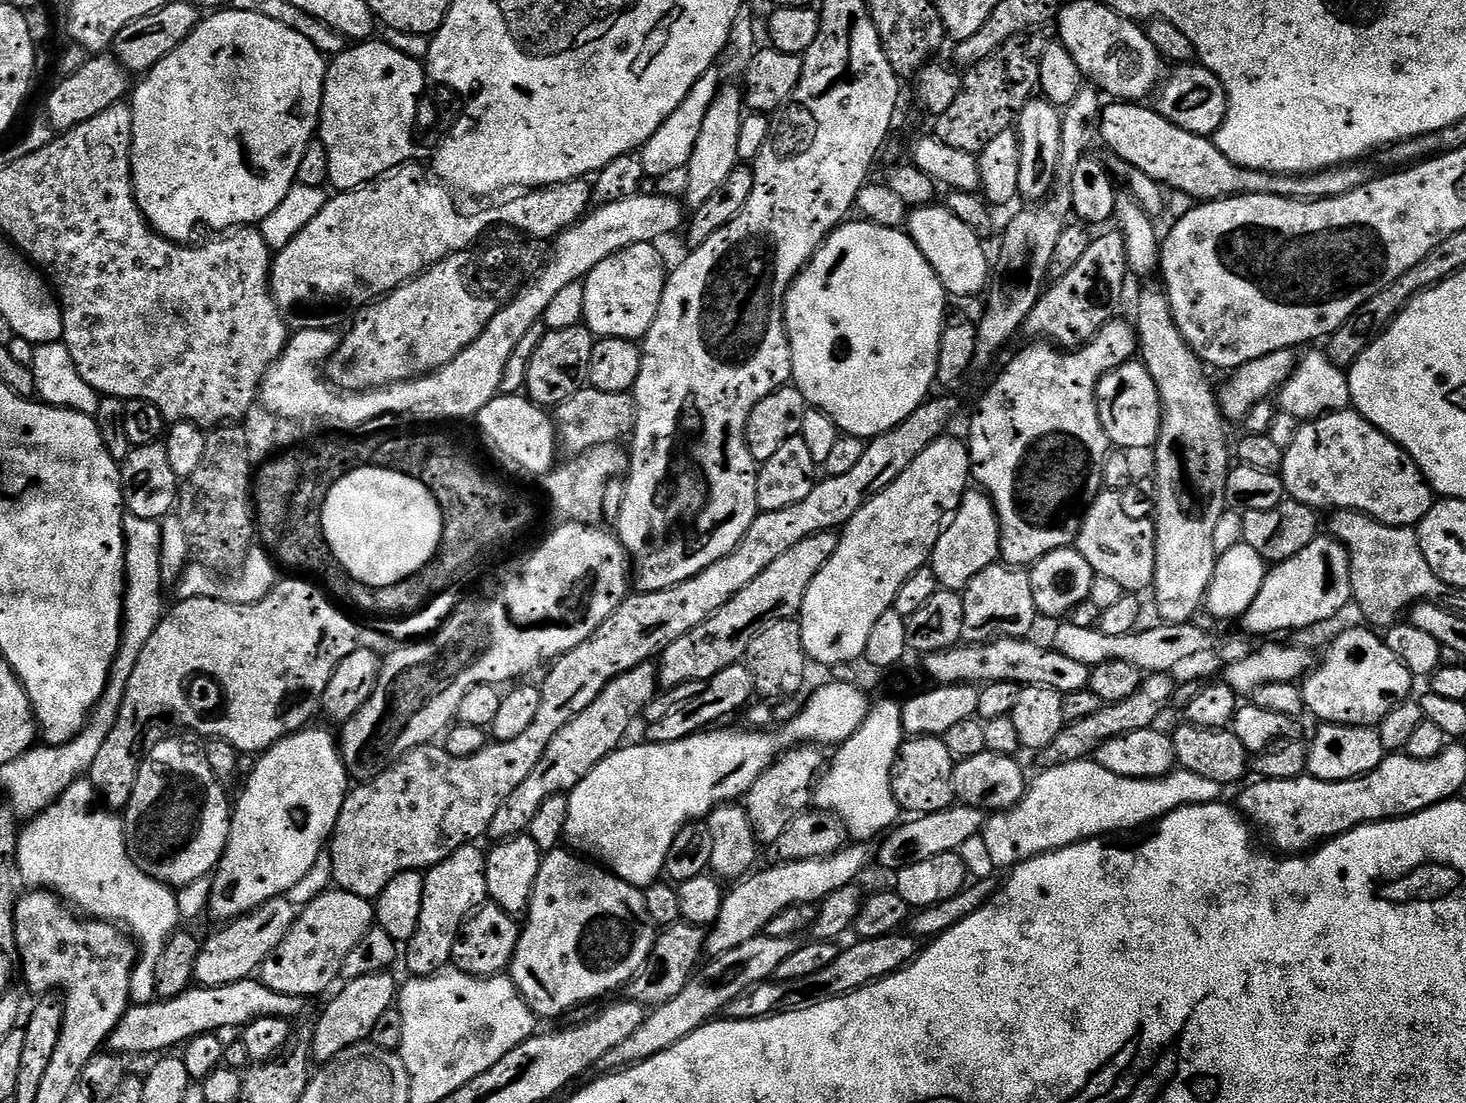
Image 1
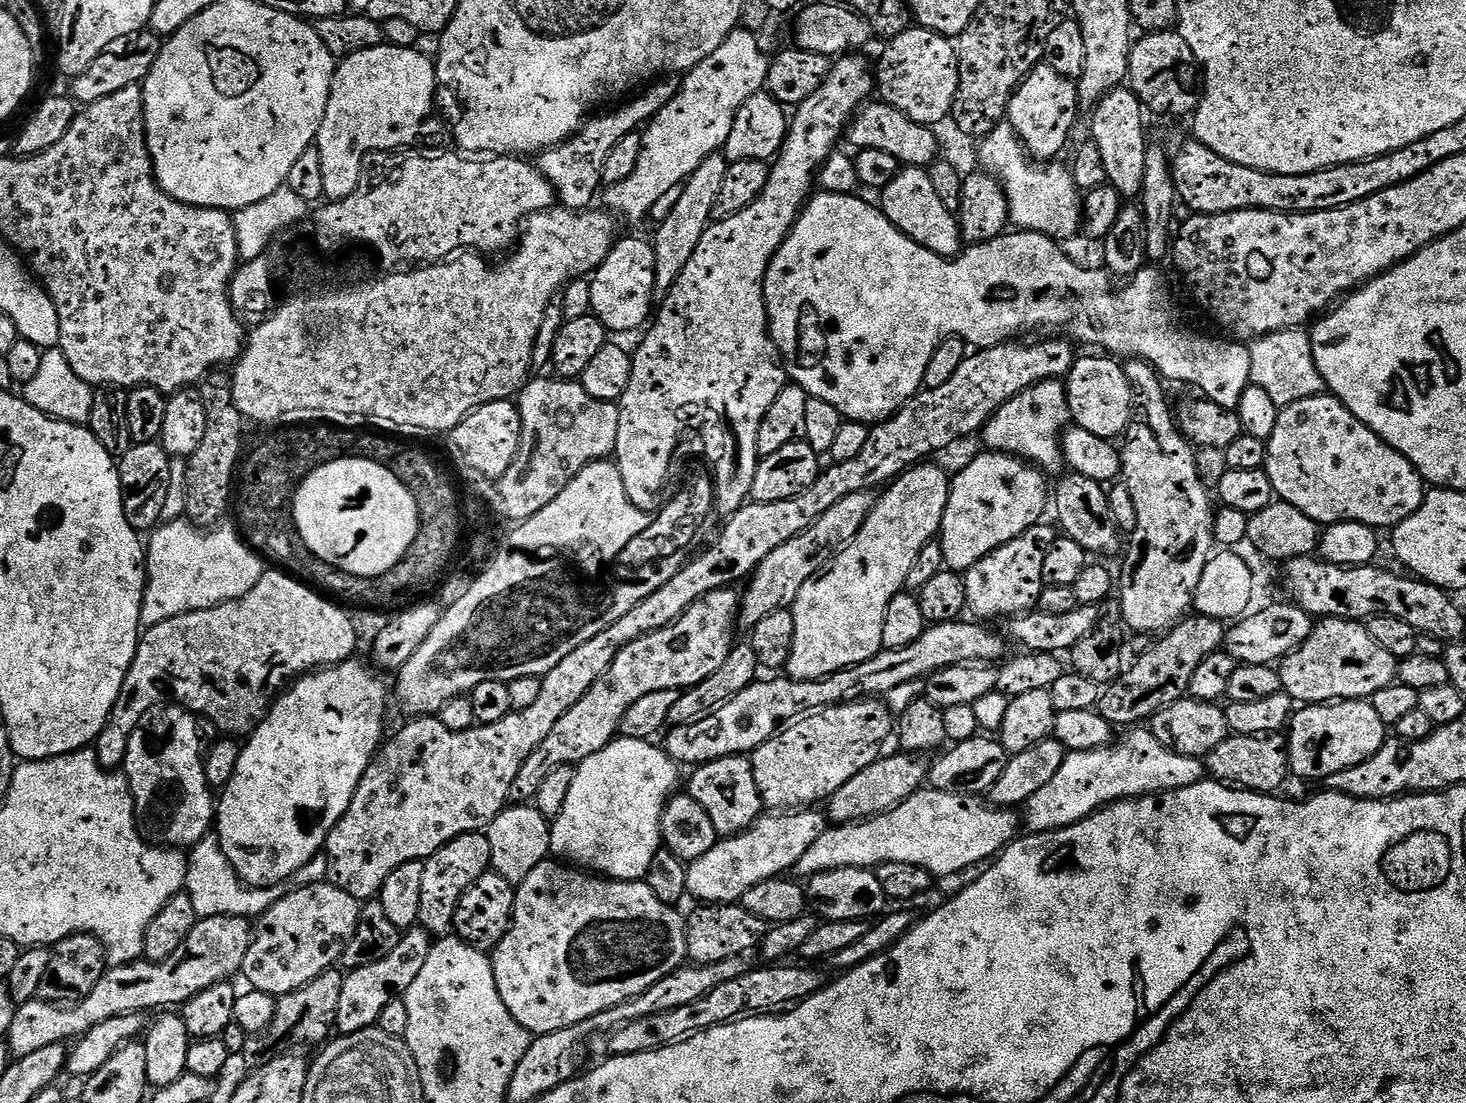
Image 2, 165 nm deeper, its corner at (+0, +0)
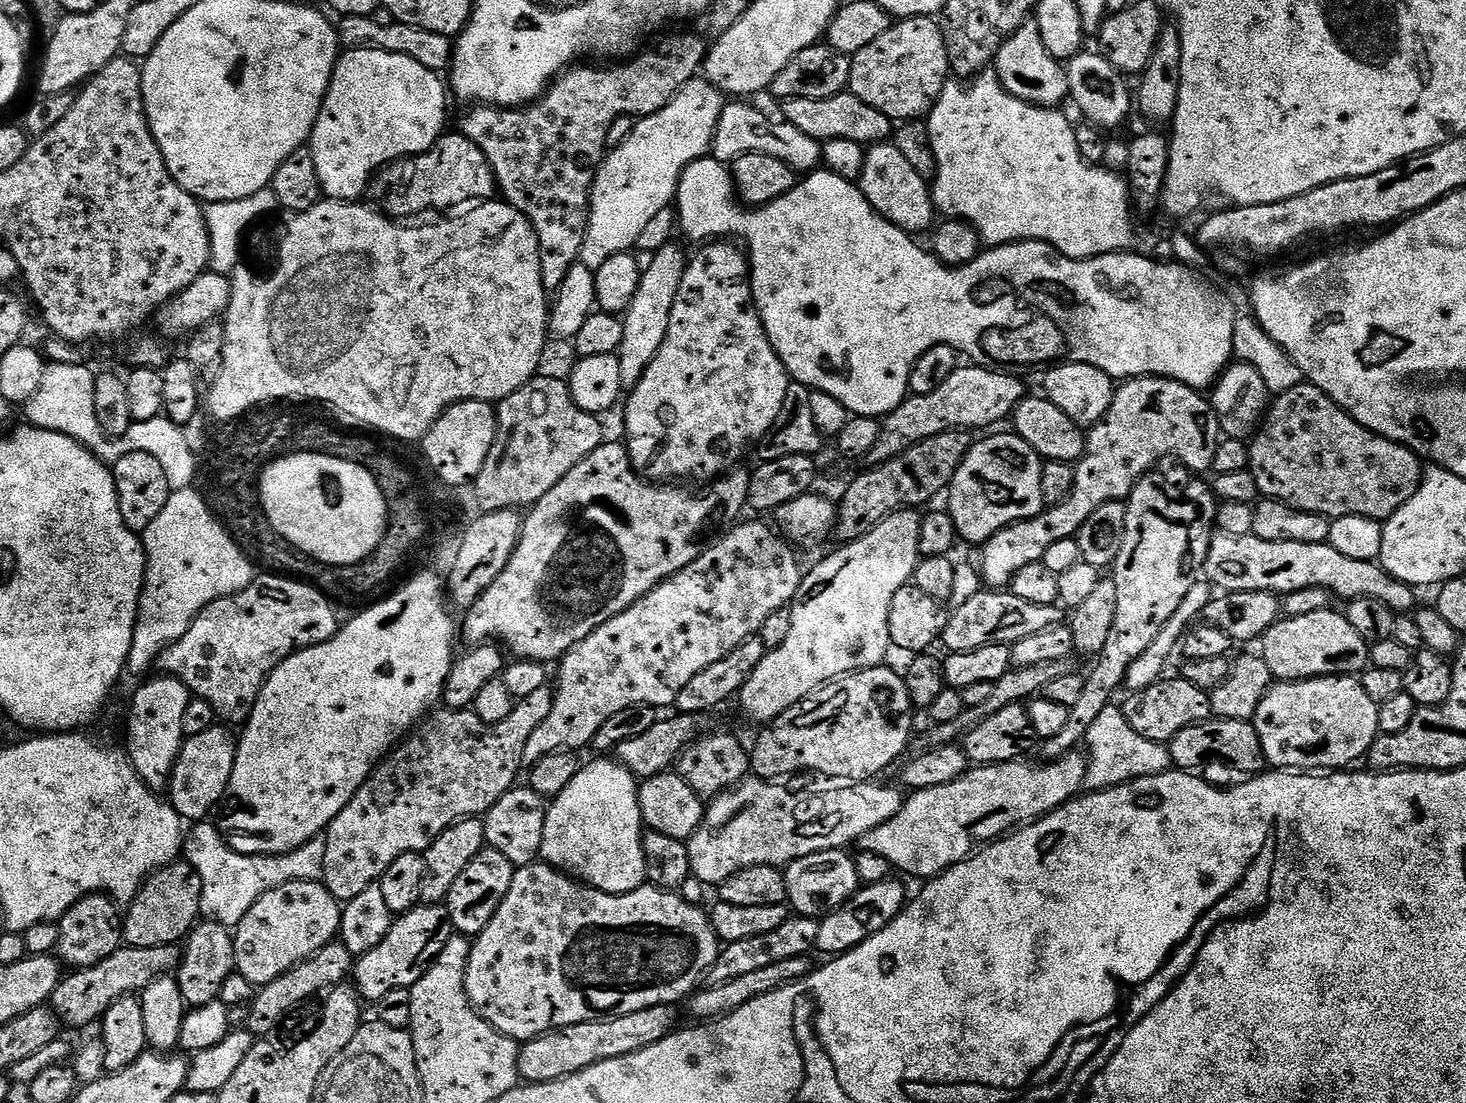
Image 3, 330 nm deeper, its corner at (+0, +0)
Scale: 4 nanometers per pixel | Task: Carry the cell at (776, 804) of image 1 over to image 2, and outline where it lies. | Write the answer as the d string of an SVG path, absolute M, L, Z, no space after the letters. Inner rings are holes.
M880 698L855 700L849 704L835 704L821 708L787 725L756 751L750 759L754 770L754 782L758 782L758 794L768 810L800 810L805 806L816 806L819 800L827 801L840 787L859 771L866 769L882 756L880 747L894 732L894 713Z

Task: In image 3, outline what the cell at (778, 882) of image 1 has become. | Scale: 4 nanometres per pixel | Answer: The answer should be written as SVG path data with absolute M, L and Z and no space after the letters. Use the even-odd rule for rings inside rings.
M1083 751L1068 752L1061 760L1039 762L1040 764L1024 764L1023 759L1011 760L1005 764L985 764L973 767L962 778L954 782L946 782L946 786L934 786L926 790L915 790L905 799L902 810L890 818L890 822L882 822L874 830L870 830L858 842L859 851L869 851L886 858L893 869L905 877L924 876L931 878L952 868L958 862L968 859L977 850L989 845L1001 836L1019 829L1025 824L1048 816L1056 808L1061 808L1069 800L1081 795L1088 779L1088 757Z

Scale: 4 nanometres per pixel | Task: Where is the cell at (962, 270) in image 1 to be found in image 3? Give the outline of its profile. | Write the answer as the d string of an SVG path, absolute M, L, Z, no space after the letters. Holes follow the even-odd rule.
M895 142L873 144L865 151L858 186L870 202L870 206L874 206L878 214L885 216L903 232L917 234L916 232L926 231L927 233L933 227L932 219L937 219L938 213L935 204L932 203L929 181L922 174L918 174L918 170L914 170L910 162L906 162L906 154L898 150Z

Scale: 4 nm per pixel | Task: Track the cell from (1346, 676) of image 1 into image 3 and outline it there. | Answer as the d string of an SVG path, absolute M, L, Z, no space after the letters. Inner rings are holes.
M1331 607L1323 608L1322 610L1314 610L1314 614L1302 614L1301 616L1290 616L1281 618L1276 621L1274 626L1270 626L1270 630L1266 630L1266 634L1262 638L1262 655L1266 666L1270 666L1270 674L1277 681L1283 682L1285 680L1313 680L1319 676L1356 676L1363 673L1364 669L1370 664L1370 644L1369 641L1362 638L1362 634L1358 634L1358 630L1354 630L1354 626L1350 626L1347 615L1343 611L1332 612Z

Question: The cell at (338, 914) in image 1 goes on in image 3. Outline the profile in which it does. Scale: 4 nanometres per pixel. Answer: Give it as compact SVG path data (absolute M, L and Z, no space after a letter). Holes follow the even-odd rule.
M315 880L306 882L286 882L286 886L278 886L278 890L270 890L270 894L262 894L254 906L250 906L250 914L235 925L234 939L236 942L236 972L245 976L253 986L263 986L282 978L284 974L306 962L318 950L333 943L340 934L341 901L330 894L323 883Z

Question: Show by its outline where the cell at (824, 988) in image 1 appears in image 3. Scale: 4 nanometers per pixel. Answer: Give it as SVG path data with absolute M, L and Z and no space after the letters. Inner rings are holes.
M659 1004L646 1010L637 1010L635 1014L609 1016L607 1020L591 1020L578 1022L574 1026L556 1028L532 1040L520 1044L518 1068L521 1081L525 1085L549 1084L567 1076L578 1074L598 1062L606 1062L610 1058L622 1058L626 1054L634 1054L638 1050L646 1050L646 1046L654 1046L662 1042L662 1038L677 1031L680 1020L677 1005Z

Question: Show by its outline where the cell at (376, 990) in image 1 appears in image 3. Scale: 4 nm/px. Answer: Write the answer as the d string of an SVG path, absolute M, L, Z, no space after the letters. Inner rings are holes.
M421 903L420 907L397 915L392 922L390 934L374 946L354 964L354 983L356 991L365 1001L379 1002L390 994L390 990L402 990L414 987L418 978L426 974L426 970L442 954L442 946L450 942L454 934L452 919L444 904Z

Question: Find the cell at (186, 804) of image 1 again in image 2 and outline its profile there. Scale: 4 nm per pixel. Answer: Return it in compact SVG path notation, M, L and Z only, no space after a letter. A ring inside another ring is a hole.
M175 702L165 703L140 721L134 734L130 734L130 746L126 746L122 771L128 777L128 785L136 807L136 819L143 835L157 846L190 850L214 828L217 801L207 780L205 757L202 752L200 756L202 739L199 730L196 729L196 722L197 717L187 708Z

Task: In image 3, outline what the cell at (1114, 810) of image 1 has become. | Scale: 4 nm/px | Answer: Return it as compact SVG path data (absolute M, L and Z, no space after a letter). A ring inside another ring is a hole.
M1109 706L1098 714L1094 726L1090 726L1086 741L1088 757L1087 787L1092 790L1113 788L1138 778L1157 776L1173 767L1172 755L1168 752L1168 744L1150 742L1150 738L1142 738L1130 722L1126 722L1123 711L1119 707Z

